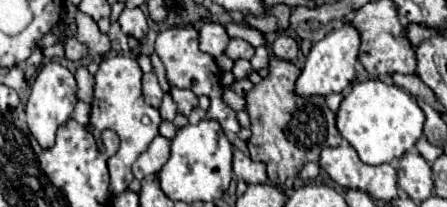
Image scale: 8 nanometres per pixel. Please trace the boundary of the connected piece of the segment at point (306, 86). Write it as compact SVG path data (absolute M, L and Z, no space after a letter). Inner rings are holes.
M344 24L342 28L332 30L330 34L326 34L320 42L316 42L306 58L304 70L296 82L296 94L300 96L328 96L332 92L342 92L344 88L348 88L354 80L354 64L358 58L358 48L360 48L360 32L350 26Z

